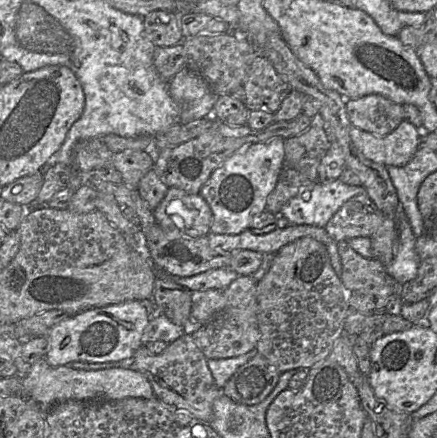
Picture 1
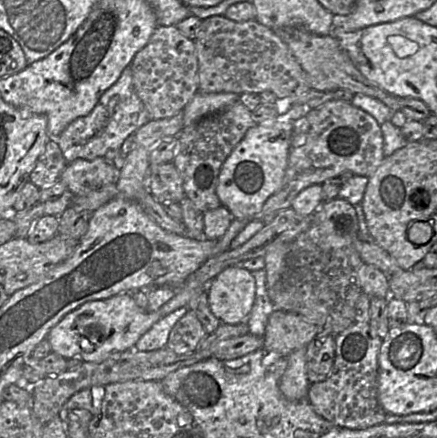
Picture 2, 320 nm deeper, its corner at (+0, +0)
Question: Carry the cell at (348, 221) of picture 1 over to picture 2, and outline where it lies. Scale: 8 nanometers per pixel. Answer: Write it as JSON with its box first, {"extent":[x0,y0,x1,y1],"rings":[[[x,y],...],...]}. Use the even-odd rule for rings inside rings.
{"extent":[215,99,385,255],"rings":[[[331,99],[317,108],[309,109],[305,116],[308,120],[308,134],[301,145],[290,147],[288,166],[281,186],[251,219],[233,219],[226,233],[218,239],[215,255],[230,249],[232,240],[251,220],[262,220],[271,212],[290,208],[295,197],[304,188],[322,184],[343,171],[370,177],[382,163],[385,156],[380,125],[372,115],[353,106],[351,102]]]}

